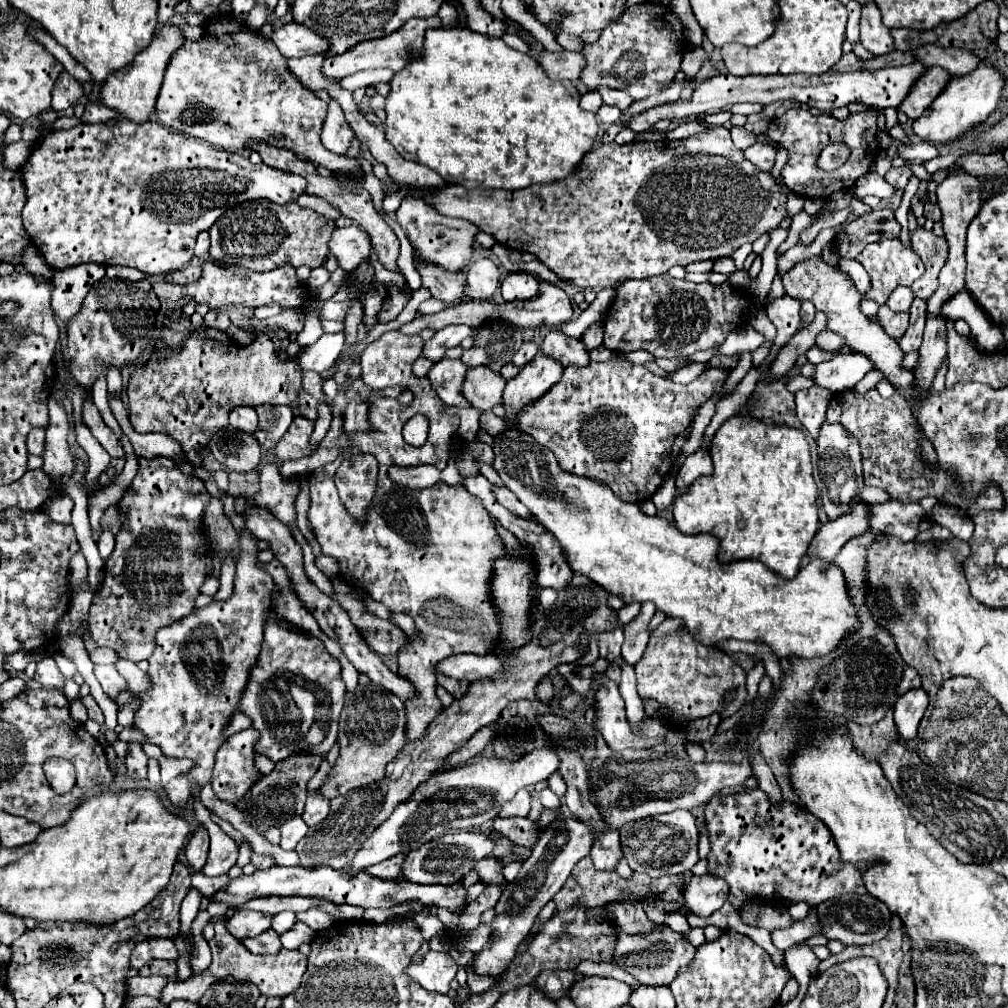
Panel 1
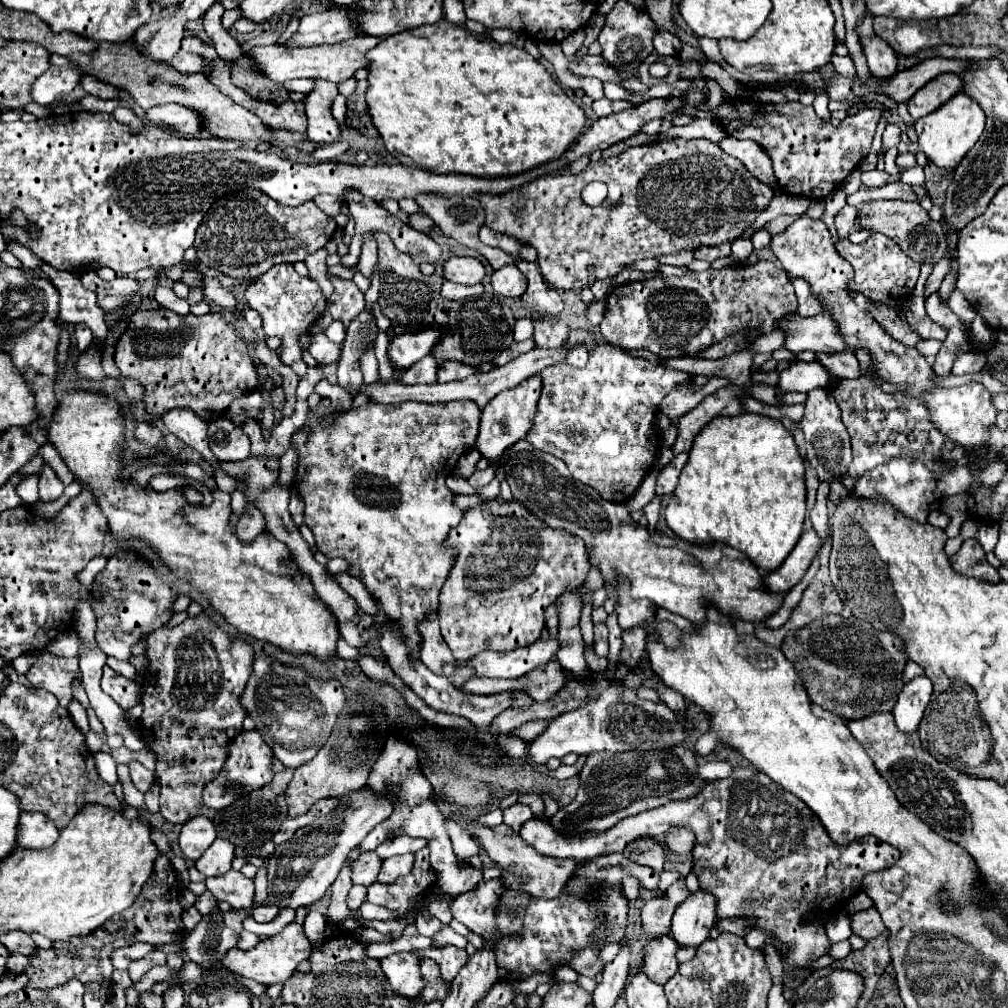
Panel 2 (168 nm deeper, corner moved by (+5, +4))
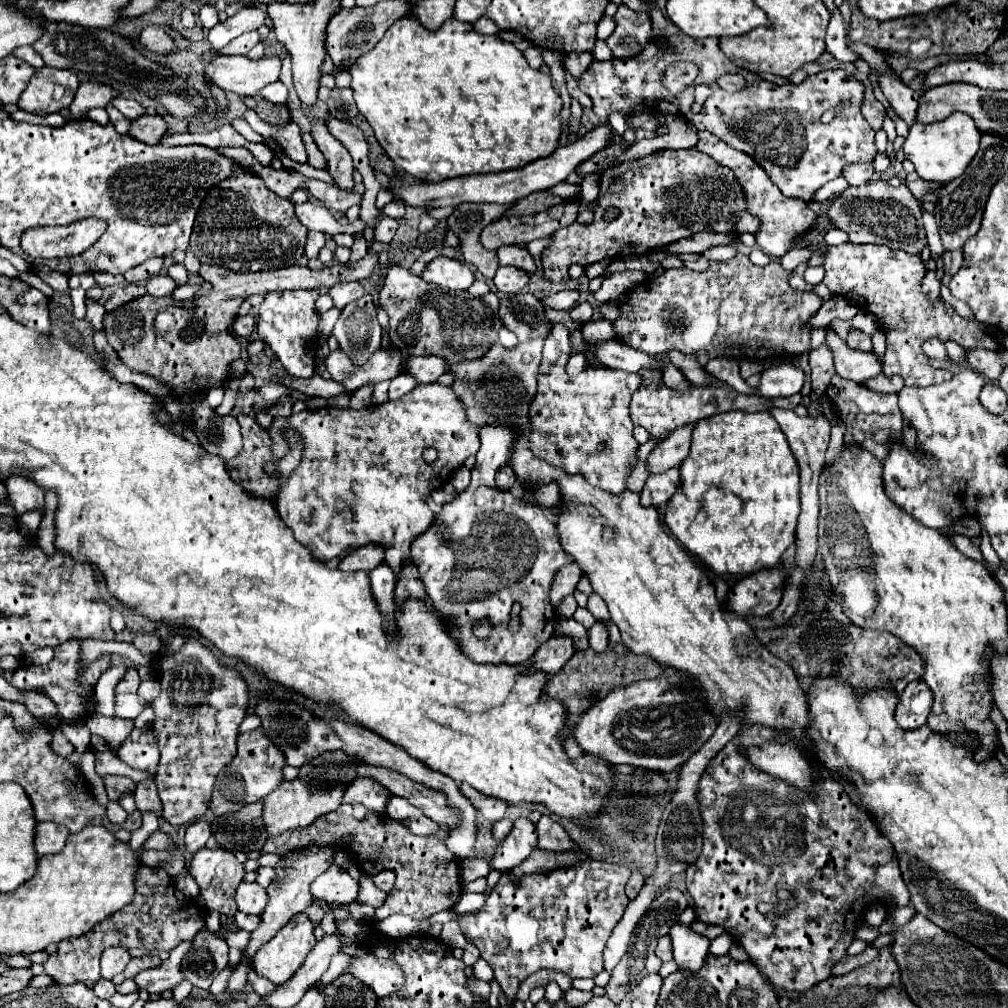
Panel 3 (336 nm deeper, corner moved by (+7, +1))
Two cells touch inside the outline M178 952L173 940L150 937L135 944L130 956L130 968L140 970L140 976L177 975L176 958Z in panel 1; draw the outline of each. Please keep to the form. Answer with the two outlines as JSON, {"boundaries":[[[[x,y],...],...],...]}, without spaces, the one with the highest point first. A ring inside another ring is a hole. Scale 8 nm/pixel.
{"boundaries":[[[[150,937],[135,944],[130,956],[130,968],[138,969],[153,960],[176,960],[178,952],[173,940]]],[[[153,960],[140,968],[140,976],[164,976],[173,978],[177,975],[177,964],[175,960]]]]}

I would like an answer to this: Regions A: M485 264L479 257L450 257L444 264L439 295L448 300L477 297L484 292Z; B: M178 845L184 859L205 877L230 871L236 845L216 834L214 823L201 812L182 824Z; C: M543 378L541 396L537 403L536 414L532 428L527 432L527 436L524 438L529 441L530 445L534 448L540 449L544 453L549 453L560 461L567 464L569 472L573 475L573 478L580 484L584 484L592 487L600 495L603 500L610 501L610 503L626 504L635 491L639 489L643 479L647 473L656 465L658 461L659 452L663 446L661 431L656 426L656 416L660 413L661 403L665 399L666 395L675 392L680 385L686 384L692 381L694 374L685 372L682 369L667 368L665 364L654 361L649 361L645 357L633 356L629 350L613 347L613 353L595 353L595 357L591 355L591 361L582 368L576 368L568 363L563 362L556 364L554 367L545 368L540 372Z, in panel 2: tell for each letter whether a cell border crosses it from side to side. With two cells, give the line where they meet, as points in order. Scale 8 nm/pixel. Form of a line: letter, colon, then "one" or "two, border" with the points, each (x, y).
A: two, border (444, 278), (467, 286), (480, 284)
B: two, border (217, 835), (212, 843), (192, 863)
C: one

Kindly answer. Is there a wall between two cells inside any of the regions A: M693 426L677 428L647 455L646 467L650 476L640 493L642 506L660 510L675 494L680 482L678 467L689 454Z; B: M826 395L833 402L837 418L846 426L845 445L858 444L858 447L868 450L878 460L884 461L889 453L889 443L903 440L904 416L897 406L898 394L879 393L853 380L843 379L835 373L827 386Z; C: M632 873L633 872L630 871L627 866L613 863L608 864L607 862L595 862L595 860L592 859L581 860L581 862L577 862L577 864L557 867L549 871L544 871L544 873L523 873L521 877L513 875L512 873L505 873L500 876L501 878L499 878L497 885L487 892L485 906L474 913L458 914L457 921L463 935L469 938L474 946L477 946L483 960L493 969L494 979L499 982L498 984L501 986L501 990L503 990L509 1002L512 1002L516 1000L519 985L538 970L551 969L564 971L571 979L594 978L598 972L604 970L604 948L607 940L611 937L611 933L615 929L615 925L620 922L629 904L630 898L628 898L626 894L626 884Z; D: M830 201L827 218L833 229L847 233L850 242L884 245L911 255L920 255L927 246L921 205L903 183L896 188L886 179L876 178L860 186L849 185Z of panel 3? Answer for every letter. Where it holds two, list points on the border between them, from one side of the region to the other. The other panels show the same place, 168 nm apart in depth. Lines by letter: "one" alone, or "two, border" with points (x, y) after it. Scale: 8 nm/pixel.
A: two, border (677, 468), (674, 466), (661, 473), (650, 475)
B: one
C: one
D: one

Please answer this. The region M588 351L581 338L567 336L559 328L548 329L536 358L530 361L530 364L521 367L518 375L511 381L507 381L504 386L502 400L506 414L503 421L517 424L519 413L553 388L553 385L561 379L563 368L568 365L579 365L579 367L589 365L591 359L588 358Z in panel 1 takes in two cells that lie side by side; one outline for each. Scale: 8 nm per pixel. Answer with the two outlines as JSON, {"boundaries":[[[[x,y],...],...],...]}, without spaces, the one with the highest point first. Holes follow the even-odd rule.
{"boundaries":[[[[559,328],[548,329],[539,347],[539,352],[543,353],[543,356],[554,359],[563,368],[568,365],[589,365],[591,359],[588,358],[588,351],[581,338],[567,336]]],[[[539,352],[530,364],[521,367],[516,377],[506,382],[502,395],[506,413],[503,421],[517,424],[519,413],[545,396],[561,379],[562,372],[559,363]]]]}

